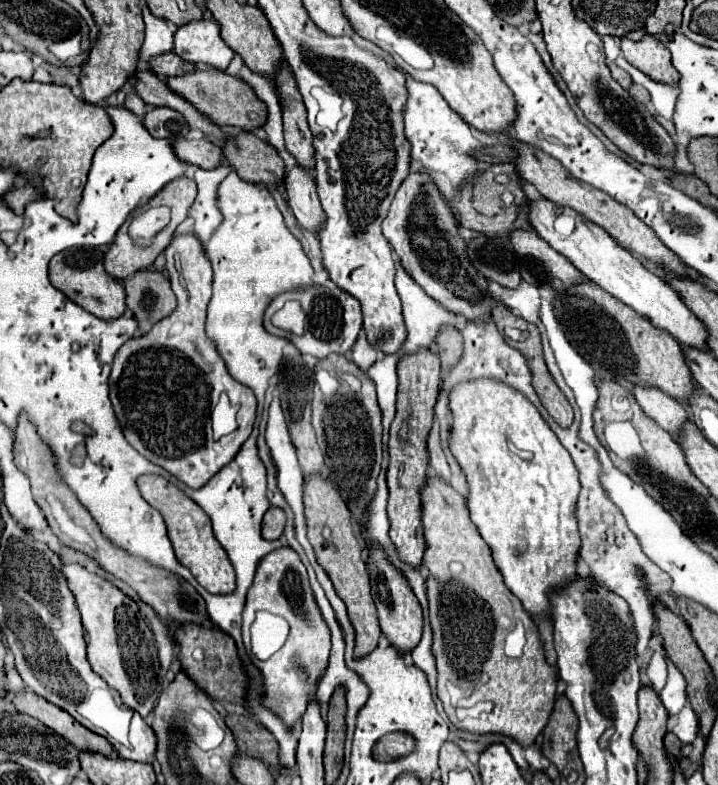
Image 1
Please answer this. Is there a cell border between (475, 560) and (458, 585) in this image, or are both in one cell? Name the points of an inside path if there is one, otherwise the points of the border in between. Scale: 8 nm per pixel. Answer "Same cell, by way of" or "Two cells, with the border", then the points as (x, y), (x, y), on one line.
Same cell, by way of (468, 573)

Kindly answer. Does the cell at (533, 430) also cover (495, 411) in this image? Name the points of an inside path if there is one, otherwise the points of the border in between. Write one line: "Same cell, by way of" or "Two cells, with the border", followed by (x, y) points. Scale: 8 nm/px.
Same cell, by way of (514, 420)

